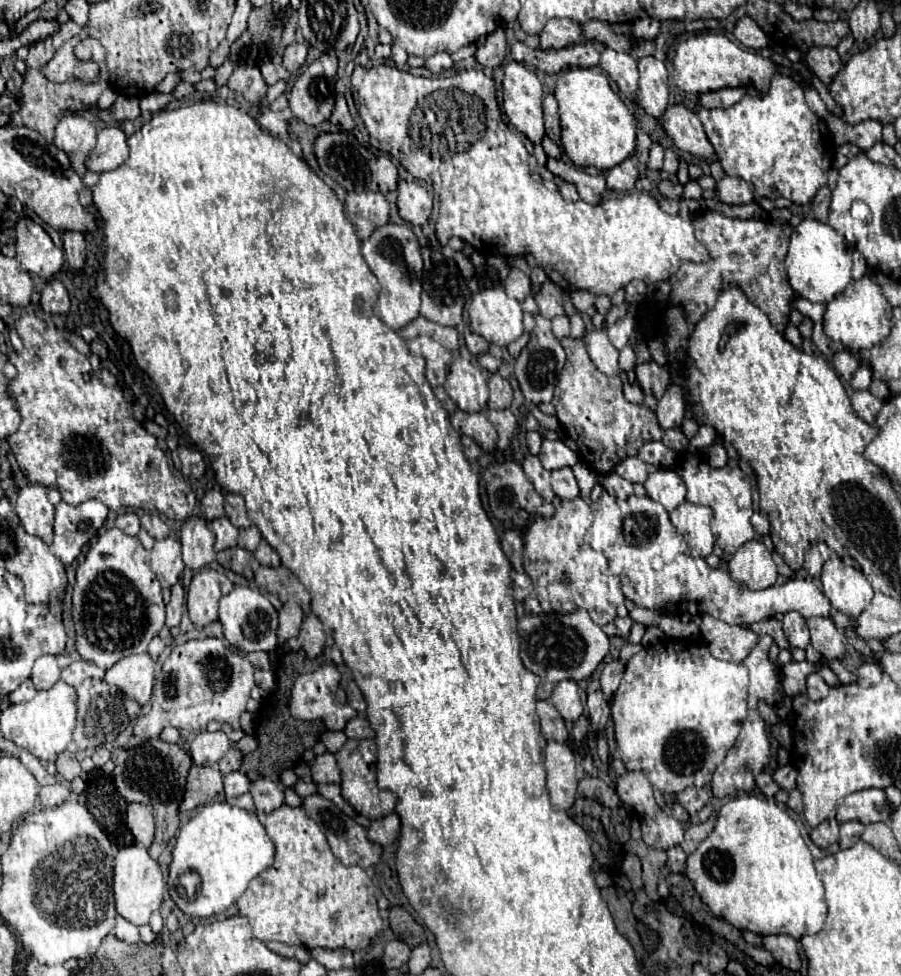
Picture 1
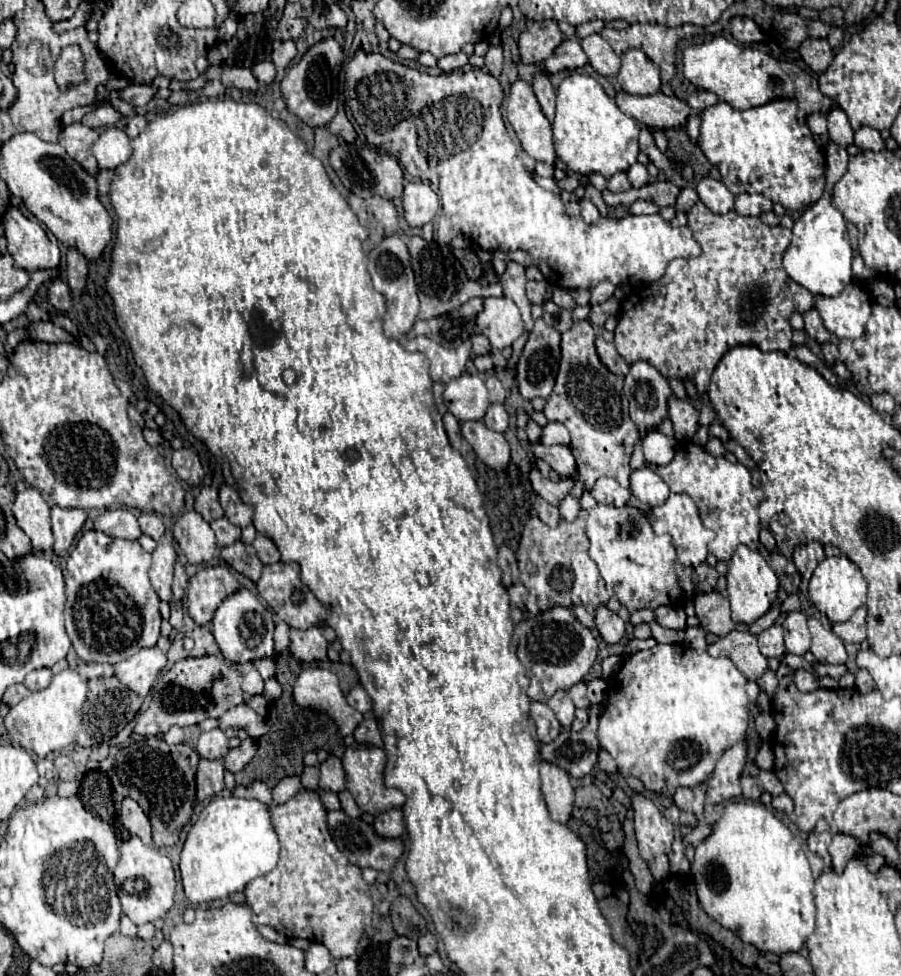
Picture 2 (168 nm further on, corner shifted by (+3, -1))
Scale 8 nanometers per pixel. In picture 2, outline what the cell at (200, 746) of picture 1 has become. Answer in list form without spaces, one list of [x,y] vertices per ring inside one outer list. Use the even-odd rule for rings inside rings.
[[[218,727],[208,733],[202,733],[198,739],[196,751],[204,759],[222,759],[228,753],[228,737]]]

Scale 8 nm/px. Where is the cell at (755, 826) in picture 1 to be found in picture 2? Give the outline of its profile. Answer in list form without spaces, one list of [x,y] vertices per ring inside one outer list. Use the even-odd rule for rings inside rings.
[[[732,800],[724,807],[712,835],[696,847],[696,861],[692,865],[696,893],[704,911],[722,927],[734,931],[744,943],[776,955],[800,951],[806,937],[814,931],[816,921],[812,889],[825,864],[820,856],[808,849],[808,833],[805,833],[805,841],[796,841],[796,835],[790,833],[790,829],[760,801]]]

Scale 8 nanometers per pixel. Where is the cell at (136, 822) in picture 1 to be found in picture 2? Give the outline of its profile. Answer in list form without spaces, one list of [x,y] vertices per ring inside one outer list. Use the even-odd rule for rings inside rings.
[[[126,797],[122,801],[122,805],[120,805],[120,821],[132,835],[138,835],[144,845],[152,845],[150,821],[148,821],[146,813],[140,809],[140,805],[134,799]]]

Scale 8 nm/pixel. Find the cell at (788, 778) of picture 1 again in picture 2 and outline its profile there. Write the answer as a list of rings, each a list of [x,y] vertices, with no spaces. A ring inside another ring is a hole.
[[[760,771],[758,773],[758,785],[762,785],[762,789],[768,791],[770,795],[780,795],[784,791],[782,783],[778,781],[778,777],[772,771]]]

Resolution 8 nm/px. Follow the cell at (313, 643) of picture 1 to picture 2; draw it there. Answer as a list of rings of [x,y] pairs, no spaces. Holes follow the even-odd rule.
[[[310,627],[306,631],[302,629],[290,629],[290,653],[296,661],[324,661],[326,659],[326,647],[328,647],[328,641],[324,639],[322,635],[322,629],[320,627]]]

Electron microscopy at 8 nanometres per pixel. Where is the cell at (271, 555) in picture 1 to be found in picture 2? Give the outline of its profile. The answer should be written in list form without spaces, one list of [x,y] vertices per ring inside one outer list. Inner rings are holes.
[[[258,535],[252,545],[254,545],[254,549],[256,549],[262,563],[278,563],[280,561],[280,551],[274,545],[272,539],[268,539],[264,535]]]

